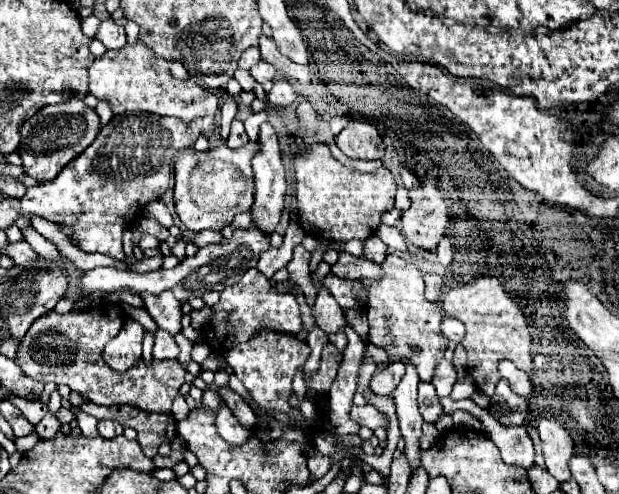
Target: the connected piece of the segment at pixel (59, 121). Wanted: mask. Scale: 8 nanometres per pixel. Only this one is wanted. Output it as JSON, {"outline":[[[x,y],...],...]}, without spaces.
{"outline":[[[71,93],[67,101],[45,105],[33,117],[27,117],[21,125],[21,145],[17,149],[23,159],[25,175],[37,181],[53,181],[69,161],[79,157],[95,141],[99,121],[97,111],[87,107],[75,93]]]}

